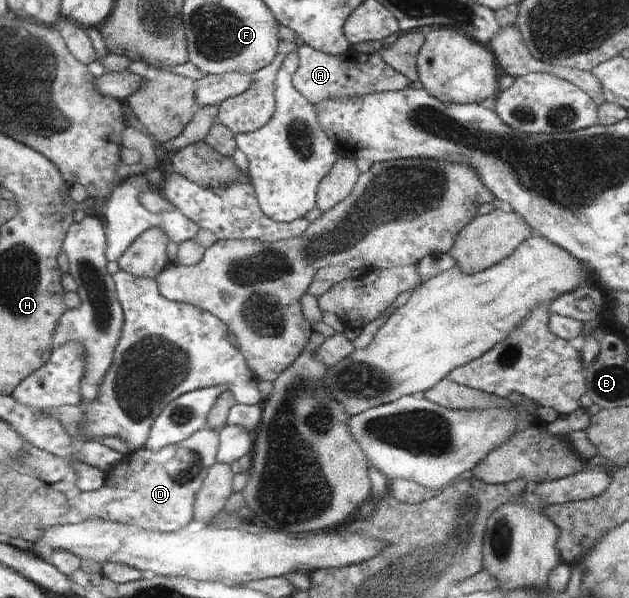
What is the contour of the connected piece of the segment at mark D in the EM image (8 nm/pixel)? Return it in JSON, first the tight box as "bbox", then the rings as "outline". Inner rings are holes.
{"bbox":[68,427,219,532],"outline":[[[204,427],[193,433],[188,439],[176,445],[164,446],[160,451],[149,452],[144,448],[125,454],[119,464],[105,473],[105,480],[100,489],[93,492],[81,492],[75,499],[68,501],[70,509],[77,509],[83,520],[100,519],[104,521],[121,521],[149,529],[155,532],[177,532],[194,519],[193,505],[195,495],[201,488],[208,470],[216,463],[219,430]]]}

